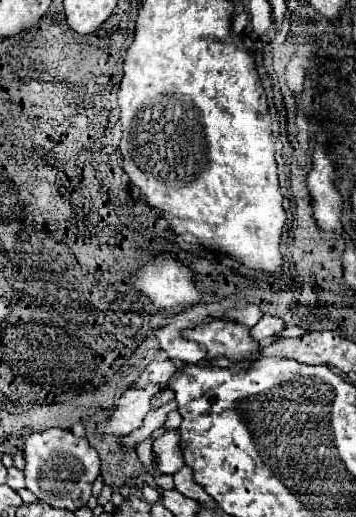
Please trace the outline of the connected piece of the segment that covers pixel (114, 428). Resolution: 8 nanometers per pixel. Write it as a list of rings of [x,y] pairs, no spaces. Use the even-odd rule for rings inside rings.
[[[146,383],[146,387],[140,389],[128,389],[122,395],[122,401],[118,407],[112,409],[112,415],[106,423],[100,423],[98,429],[104,435],[128,435],[134,429],[142,427],[142,421],[146,413],[152,409],[152,399],[160,393],[170,389],[172,383]]]

